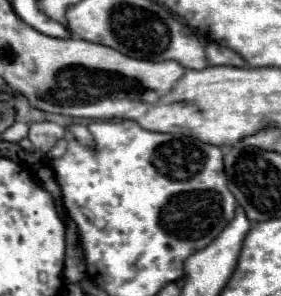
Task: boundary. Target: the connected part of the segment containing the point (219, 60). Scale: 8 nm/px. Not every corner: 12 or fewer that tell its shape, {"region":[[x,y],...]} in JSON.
{"region":[[207,42],[211,66],[245,68],[247,62],[231,48]]}

